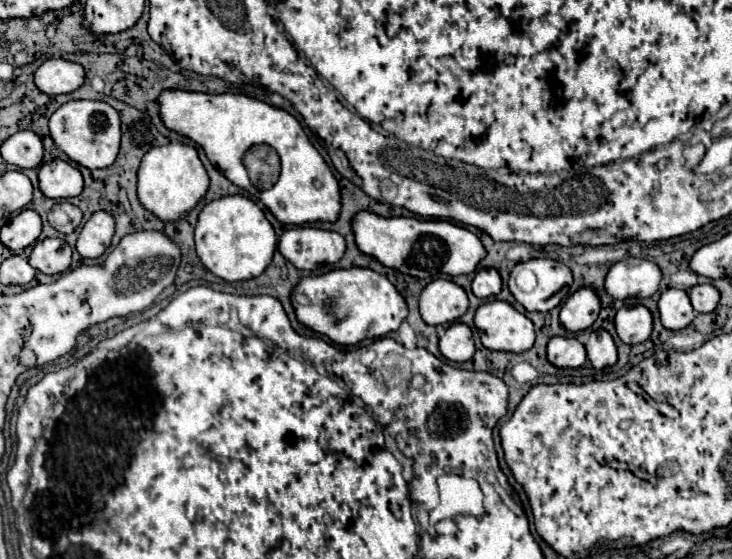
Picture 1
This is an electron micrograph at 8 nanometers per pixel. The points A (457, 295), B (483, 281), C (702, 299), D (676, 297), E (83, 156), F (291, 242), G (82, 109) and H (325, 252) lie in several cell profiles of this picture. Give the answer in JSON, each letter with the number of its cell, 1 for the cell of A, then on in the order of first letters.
{"A":1,"B":2,"C":3,"D":4,"E":5,"F":6,"G":5,"H":6}

